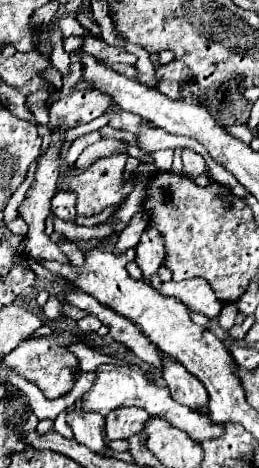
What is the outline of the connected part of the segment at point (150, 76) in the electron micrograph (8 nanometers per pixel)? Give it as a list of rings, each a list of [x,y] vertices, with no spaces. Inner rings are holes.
[[[126,42],[124,48],[138,58],[136,64],[134,64],[136,70],[138,70],[138,75],[134,79],[150,88],[156,88],[158,80],[155,74],[155,66],[150,60],[149,53],[144,48],[140,48],[136,44],[128,44],[128,42]]]

